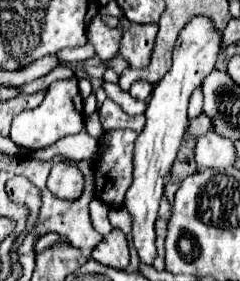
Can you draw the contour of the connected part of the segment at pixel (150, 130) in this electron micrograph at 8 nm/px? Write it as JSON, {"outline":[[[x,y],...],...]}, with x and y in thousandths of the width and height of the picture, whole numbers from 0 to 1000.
{"outline":[[[804,60],[754,110],[729,181],[721,181],[721,231],[688,260],[688,274],[646,302],[646,324],[629,338],[621,381],[604,395],[613,445],[588,466],[571,509],[563,509],[563,601],[554,601],[554,651],[521,694],[521,737],[538,744],[554,772],[554,865],[571,879],[571,900],[588,915],[588,936],[638,936],[654,893],[646,893],[646,779],[663,715],[679,701],[679,630],[721,587],[721,566],[746,537],[763,473],[788,445],[779,423],[779,374],[788,345],[813,310],[846,295],[846,281],[879,260],[896,238],[904,196],[921,174],[921,117],[896,110],[871,60]]]}

